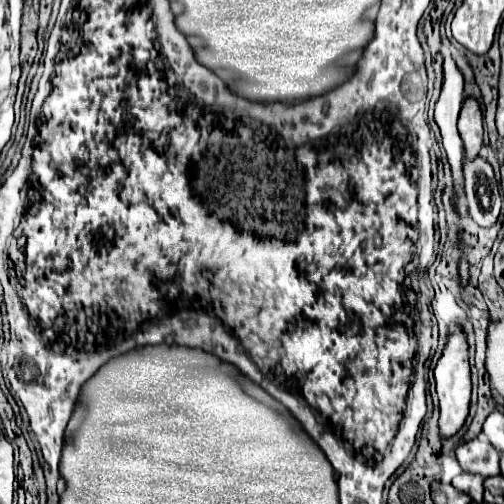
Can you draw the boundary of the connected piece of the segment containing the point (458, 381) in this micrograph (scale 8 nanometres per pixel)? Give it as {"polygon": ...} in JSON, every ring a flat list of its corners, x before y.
{"polygon":[[458,332,452,336,442,352,442,358,436,364,434,370,436,378,436,390,438,390,438,400,440,400,440,420,438,420,438,432,440,438,452,438,466,422,468,418,468,404,470,404,470,368,468,368,468,344,464,332]]}

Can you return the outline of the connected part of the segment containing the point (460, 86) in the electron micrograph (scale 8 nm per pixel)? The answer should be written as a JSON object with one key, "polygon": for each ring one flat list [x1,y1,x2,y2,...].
{"polygon":[[448,56,444,58,444,84,440,98,436,102,436,124,442,134,442,146,448,156,448,164,452,168,452,204,458,212,462,194,464,194,464,150,462,140,458,138,458,112,462,108,462,94,464,94,464,78,456,68,454,60]]}

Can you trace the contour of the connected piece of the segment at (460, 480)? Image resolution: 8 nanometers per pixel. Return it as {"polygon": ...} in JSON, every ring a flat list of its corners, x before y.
{"polygon":[[462,472,462,474,458,474,458,476,452,480,452,486,454,486,456,490,460,490,460,492,470,494,474,502,482,502,482,500,484,500,484,498,482,498,482,494,484,494,482,482,484,482,484,478,482,478,482,476]]}

